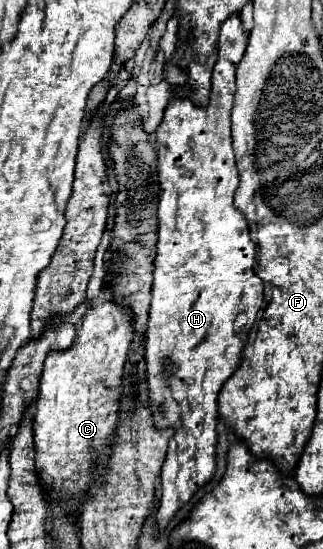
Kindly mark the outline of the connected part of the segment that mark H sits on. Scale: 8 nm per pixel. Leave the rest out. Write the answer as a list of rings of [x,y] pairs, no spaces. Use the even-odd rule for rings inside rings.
[[[240,16],[228,18],[220,30],[218,60],[212,74],[208,108],[198,108],[188,98],[170,96],[164,120],[156,130],[158,180],[162,196],[158,204],[158,254],[154,262],[154,286],[144,360],[154,426],[158,426],[158,430],[176,430],[174,438],[170,438],[166,466],[162,468],[162,498],[156,512],[156,522],[160,530],[166,530],[174,514],[196,494],[200,486],[210,482],[216,472],[216,398],[222,384],[236,372],[246,344],[246,336],[238,336],[234,332],[234,320],[242,312],[248,314],[250,320],[256,318],[258,310],[264,304],[262,280],[254,272],[256,244],[250,240],[250,230],[244,214],[234,206],[238,170],[230,136],[230,112],[236,92],[236,66],[242,60],[246,46],[248,36],[242,32]]]

